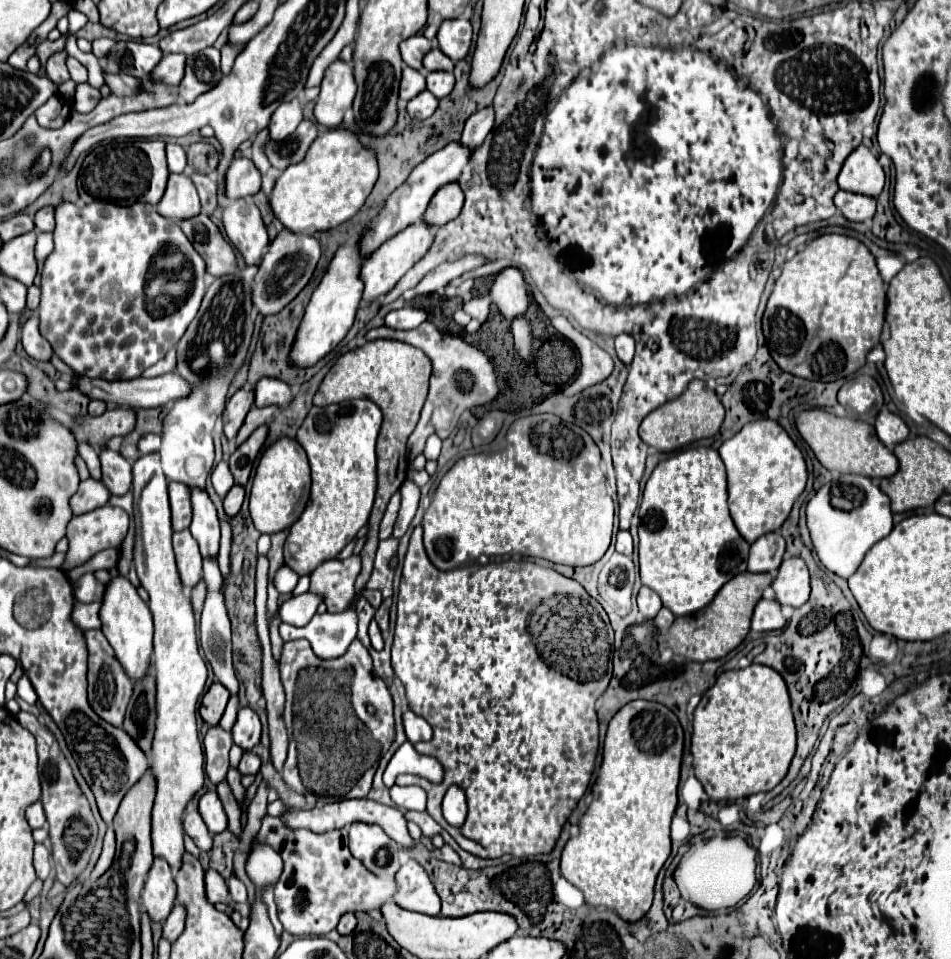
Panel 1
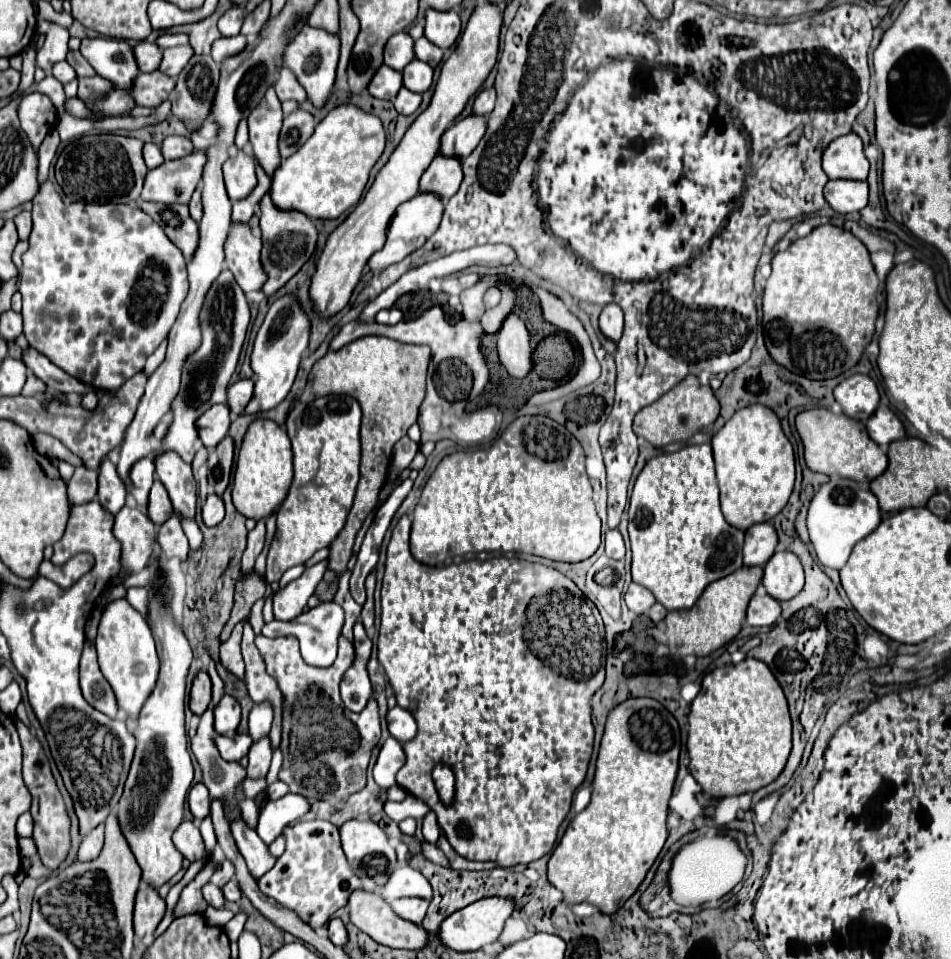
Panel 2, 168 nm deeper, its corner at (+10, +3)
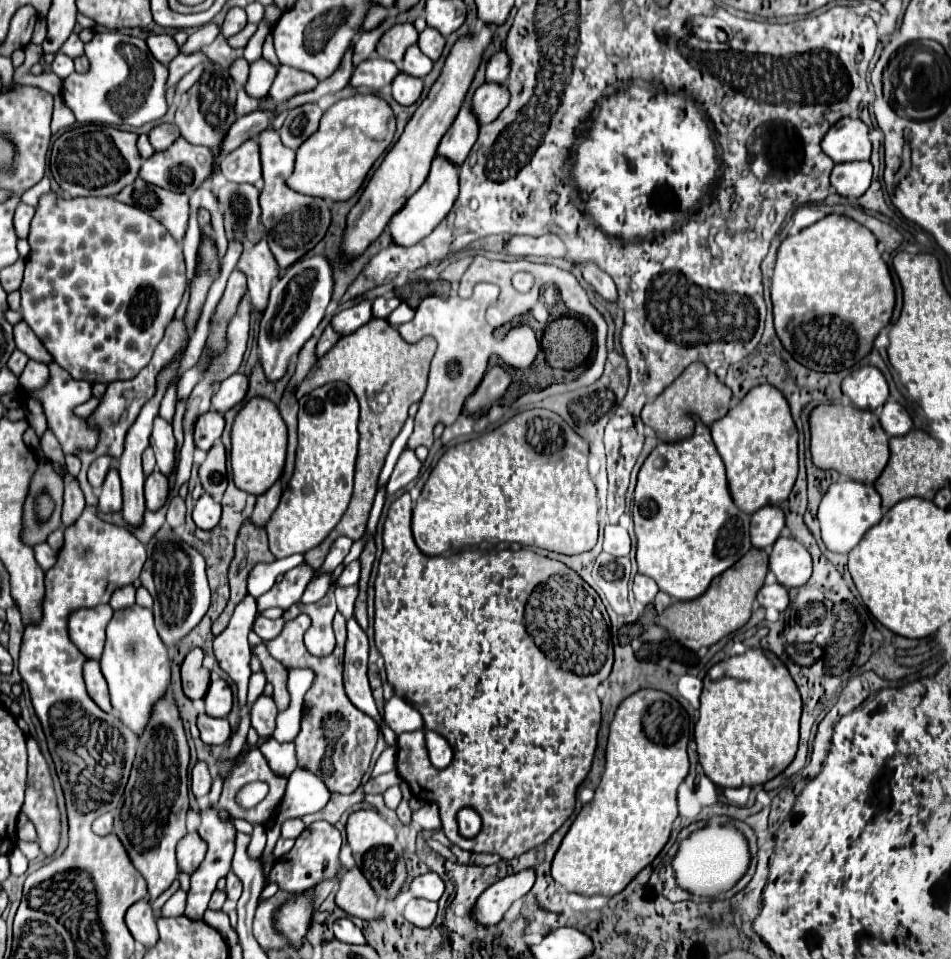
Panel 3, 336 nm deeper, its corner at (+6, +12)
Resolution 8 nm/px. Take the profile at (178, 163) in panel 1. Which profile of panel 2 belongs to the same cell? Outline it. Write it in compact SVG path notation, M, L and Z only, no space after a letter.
M145 143L145 145L143 145L143 159L145 159L147 169L159 167L159 165L165 161L163 155L161 155L159 145L155 145L155 143Z

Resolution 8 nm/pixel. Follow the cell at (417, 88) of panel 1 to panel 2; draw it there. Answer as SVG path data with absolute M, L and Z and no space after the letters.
M381 65L377 69L377 75L373 77L373 83L369 83L369 93L375 99L393 99L401 87L403 87L401 73L393 71L387 65Z

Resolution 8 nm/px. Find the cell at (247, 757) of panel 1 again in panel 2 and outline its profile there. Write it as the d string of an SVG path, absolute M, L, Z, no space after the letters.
M235 733L235 735L215 735L217 741L217 751L225 761L241 761L241 757L247 755L253 739L249 733Z

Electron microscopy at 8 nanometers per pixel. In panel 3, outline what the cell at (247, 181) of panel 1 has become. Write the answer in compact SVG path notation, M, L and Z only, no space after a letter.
M255 140L243 142L237 150L233 150L221 160L221 170L229 182L259 184L261 182L259 144Z

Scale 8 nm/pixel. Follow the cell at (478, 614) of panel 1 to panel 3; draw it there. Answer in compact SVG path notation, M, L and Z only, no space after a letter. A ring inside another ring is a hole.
M405 492L391 504L389 516L387 516L387 522L383 528L385 550L383 550L383 556L379 562L379 574L375 580L375 646L385 660L387 682L393 686L395 696L405 698L407 702L417 706L423 716L425 730L439 732L451 744L451 748L455 752L455 764L451 764L445 770L437 770L429 762L429 756L427 756L425 732L407 732L397 738L397 748L399 748L397 772L399 772L399 776L403 776L407 780L407 784L411 786L411 792L417 800L435 800L439 804L443 832L453 844L457 844L459 848L469 850L469 852L497 854L503 860L513 860L513 858L529 852L531 848L537 848L543 842L547 842L551 838L551 834L557 832L561 828L561 824L575 810L575 792L591 768L591 760L593 760L595 746L597 746L597 732L599 732L599 724L601 724L601 702L599 702L595 690L609 676L611 664L613 664L613 644L609 646L611 634L609 634L609 626L607 626L609 616L605 612L605 606L603 606L599 594L587 582L583 582L583 578L579 578L577 572L571 572L565 564L545 558L545 556L539 556L531 550L523 550L523 548L517 552L513 552L513 550L487 550L487 552L465 550L465 552L453 554L449 558L425 556L417 548L413 534L411 534L411 510L413 510L411 498ZM463 806L475 808L483 818L481 832L473 840L467 840L467 842L459 834L457 820L455 820L457 810Z

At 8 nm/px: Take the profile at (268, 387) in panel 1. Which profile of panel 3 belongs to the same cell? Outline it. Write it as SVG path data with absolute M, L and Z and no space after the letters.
M235 372L221 382L221 388L211 398L211 404L223 414L235 404L239 404L247 396L247 390L249 390L249 378L241 372Z

